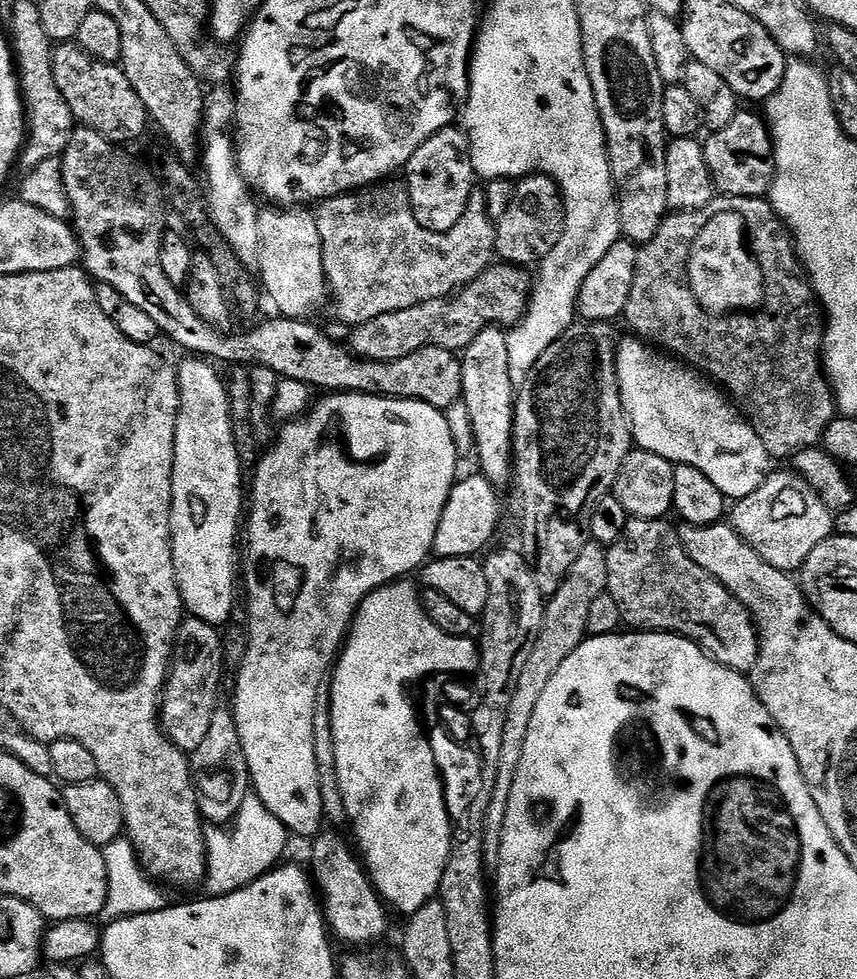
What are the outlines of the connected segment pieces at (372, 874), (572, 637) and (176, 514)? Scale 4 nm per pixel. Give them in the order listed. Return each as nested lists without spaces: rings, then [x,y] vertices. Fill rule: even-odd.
[[[404,582],[383,584],[364,597],[335,661],[330,687],[336,755],[334,779],[344,796],[344,811],[347,819],[356,823],[359,851],[372,885],[393,909],[401,908],[408,914],[437,895],[452,849],[454,820],[448,817],[450,800],[440,792],[440,784],[436,784],[432,752],[428,752],[428,744],[424,744],[420,728],[416,728],[416,716],[412,716],[404,684],[427,669],[464,666],[464,643],[469,637],[436,623],[418,592],[416,596],[415,586],[400,583]]]
[[[590,542],[578,554],[574,566],[569,570],[560,588],[551,593],[548,608],[543,609],[544,625],[536,637],[534,650],[528,656],[528,717],[534,718],[534,706],[538,706],[538,698],[542,698],[542,690],[546,684],[566,662],[566,658],[589,635],[588,619],[590,606],[594,598],[598,598],[609,587],[608,583],[608,552],[605,545]]]
[[[188,358],[178,364],[180,378],[180,413],[176,423],[176,441],[174,442],[174,470],[172,471],[172,513],[170,526],[172,527],[172,561],[176,571],[176,585],[180,587],[180,597],[184,599],[184,607],[197,620],[205,620],[213,626],[221,626],[232,616],[232,607],[236,604],[236,531],[242,528],[242,512],[240,507],[246,504],[246,488],[240,485],[242,471],[238,451],[235,449],[234,430],[231,426],[231,410],[228,401],[228,386],[225,377],[216,373],[217,365],[208,358]]]

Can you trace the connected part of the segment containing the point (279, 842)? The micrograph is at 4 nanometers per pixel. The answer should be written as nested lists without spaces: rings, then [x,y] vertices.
[[[249,794],[242,802],[230,827],[216,826],[206,836],[206,881],[209,897],[225,896],[253,884],[281,863],[280,855],[288,844],[288,827],[268,809],[259,796]]]

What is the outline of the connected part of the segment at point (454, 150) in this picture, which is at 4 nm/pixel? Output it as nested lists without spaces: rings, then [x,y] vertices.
[[[460,126],[443,128],[434,134],[414,154],[406,165],[406,183],[412,199],[412,209],[416,217],[434,232],[450,231],[460,221],[462,214],[472,201],[474,189],[472,183],[478,180],[472,171],[472,154],[468,134]]]

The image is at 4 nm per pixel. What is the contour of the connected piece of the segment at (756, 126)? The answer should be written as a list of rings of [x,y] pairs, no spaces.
[[[740,110],[730,126],[713,131],[711,135],[703,145],[715,191],[725,196],[767,197],[772,191],[772,178],[776,175],[772,133],[767,123],[752,112]]]

